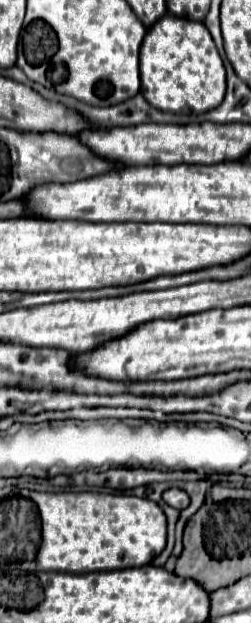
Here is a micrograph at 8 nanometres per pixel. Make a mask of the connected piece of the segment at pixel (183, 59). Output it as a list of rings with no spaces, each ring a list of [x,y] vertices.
[[[163,16],[147,30],[139,56],[141,92],[159,110],[175,114],[203,114],[221,104],[225,96],[225,68],[203,22]]]

